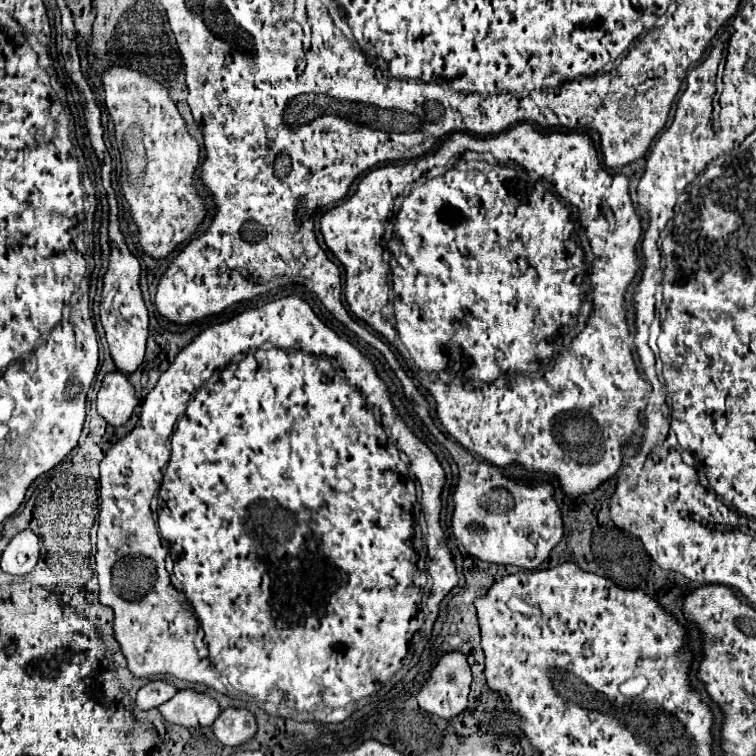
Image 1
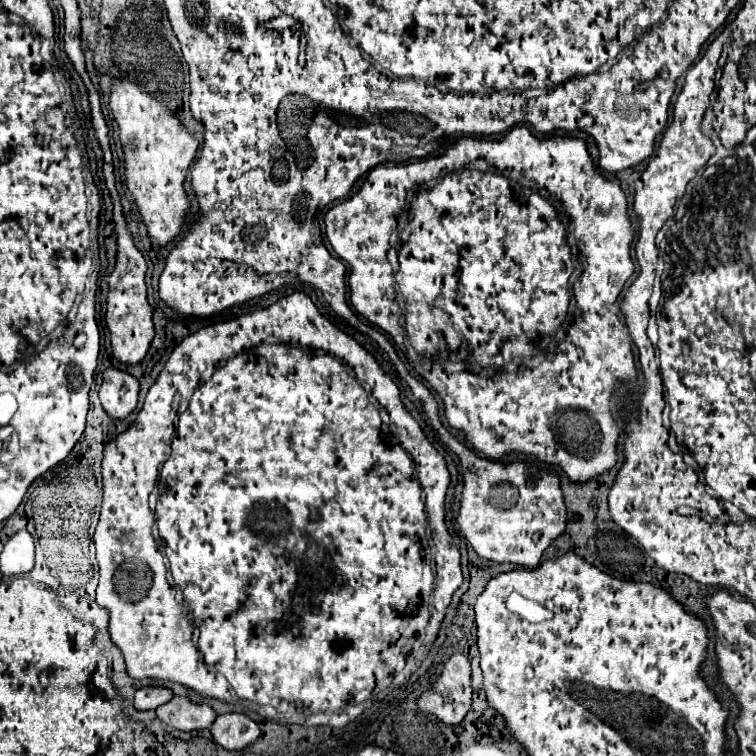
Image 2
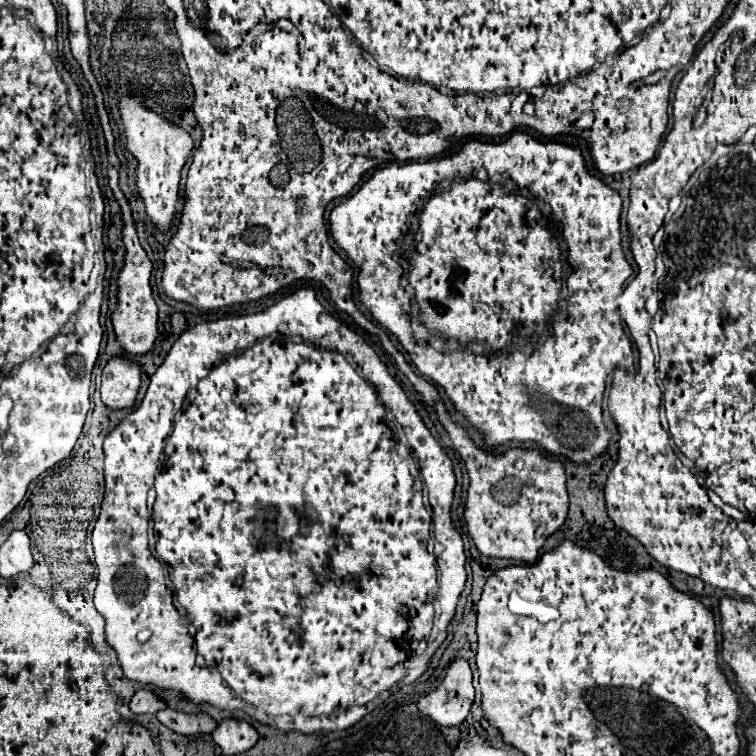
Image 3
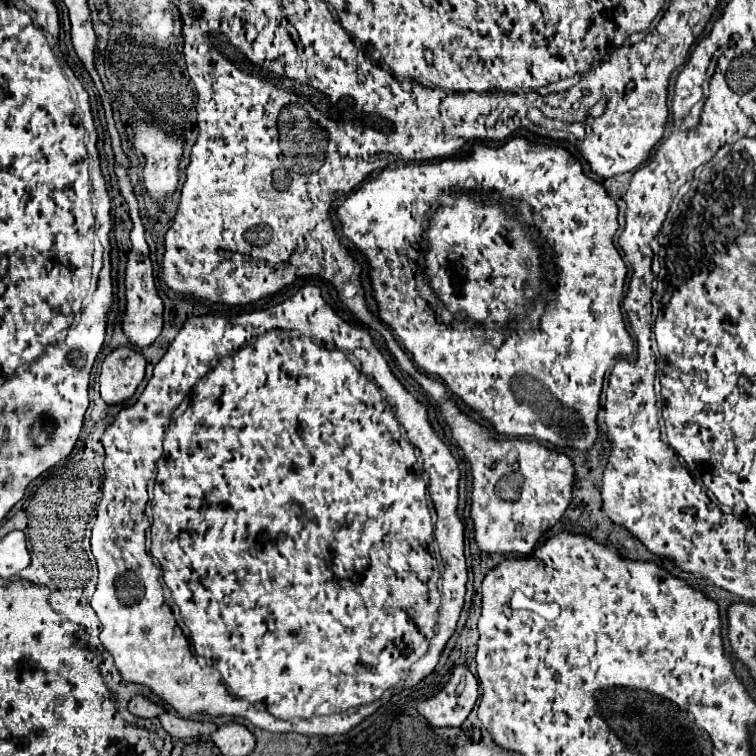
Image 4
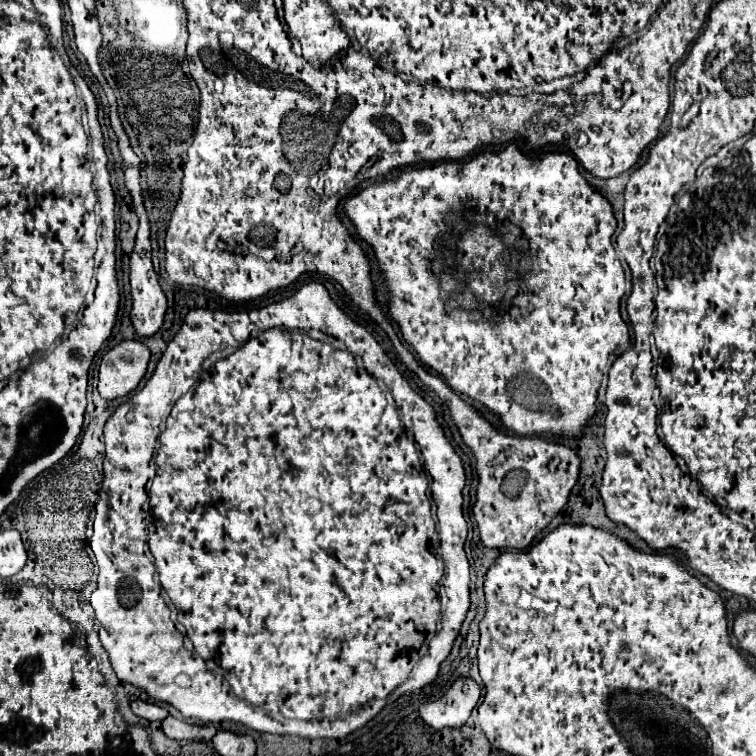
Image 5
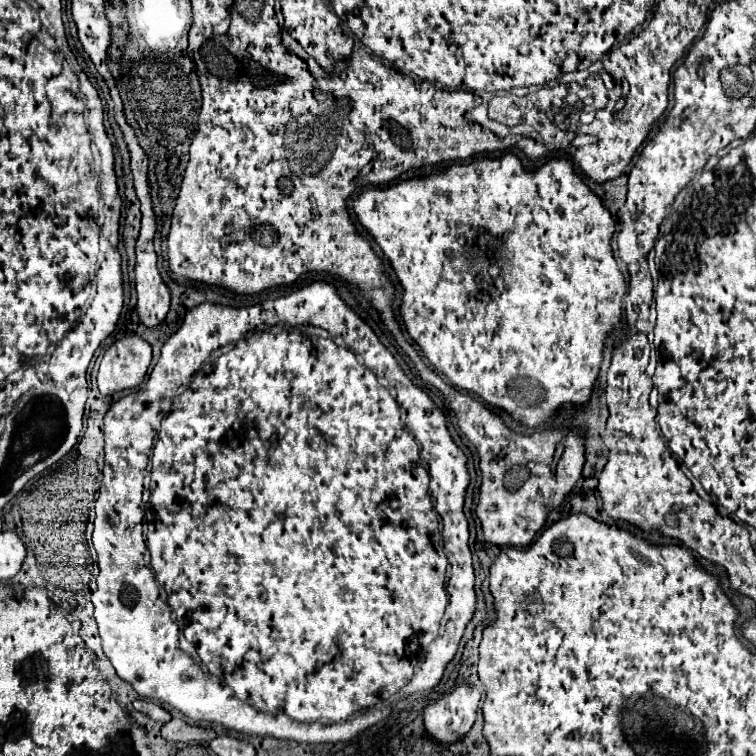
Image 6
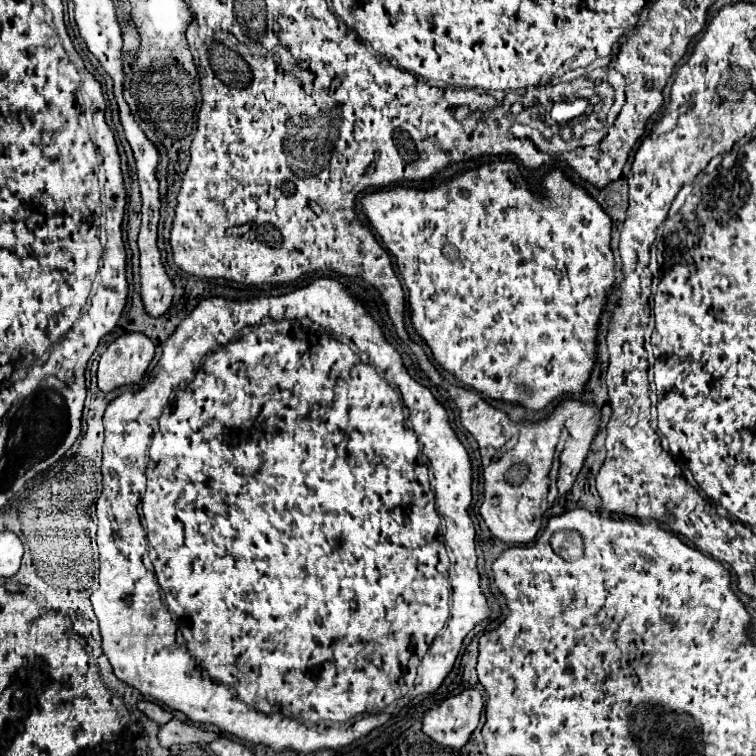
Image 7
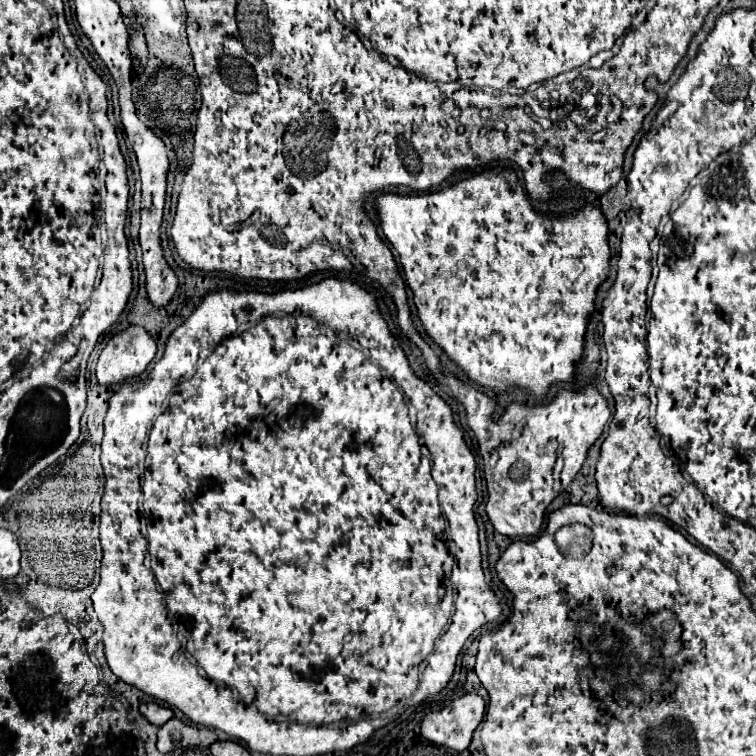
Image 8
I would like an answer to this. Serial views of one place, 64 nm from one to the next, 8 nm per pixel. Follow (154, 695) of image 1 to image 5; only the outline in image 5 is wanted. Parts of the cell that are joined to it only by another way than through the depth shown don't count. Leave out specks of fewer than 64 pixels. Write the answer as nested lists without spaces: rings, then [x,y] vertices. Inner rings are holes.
[[[134,700],[132,702],[132,712],[140,718],[146,718],[146,720],[164,720],[168,716],[166,708],[156,706],[152,702],[144,702],[144,700]]]

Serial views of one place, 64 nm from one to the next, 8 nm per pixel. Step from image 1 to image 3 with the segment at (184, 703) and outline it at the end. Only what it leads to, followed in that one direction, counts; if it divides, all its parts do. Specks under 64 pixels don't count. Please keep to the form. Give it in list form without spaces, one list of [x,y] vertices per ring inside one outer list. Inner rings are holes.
[[[166,708],[156,714],[156,718],[176,734],[190,736],[190,734],[208,734],[216,728],[216,720],[208,714],[186,714],[182,710]]]

